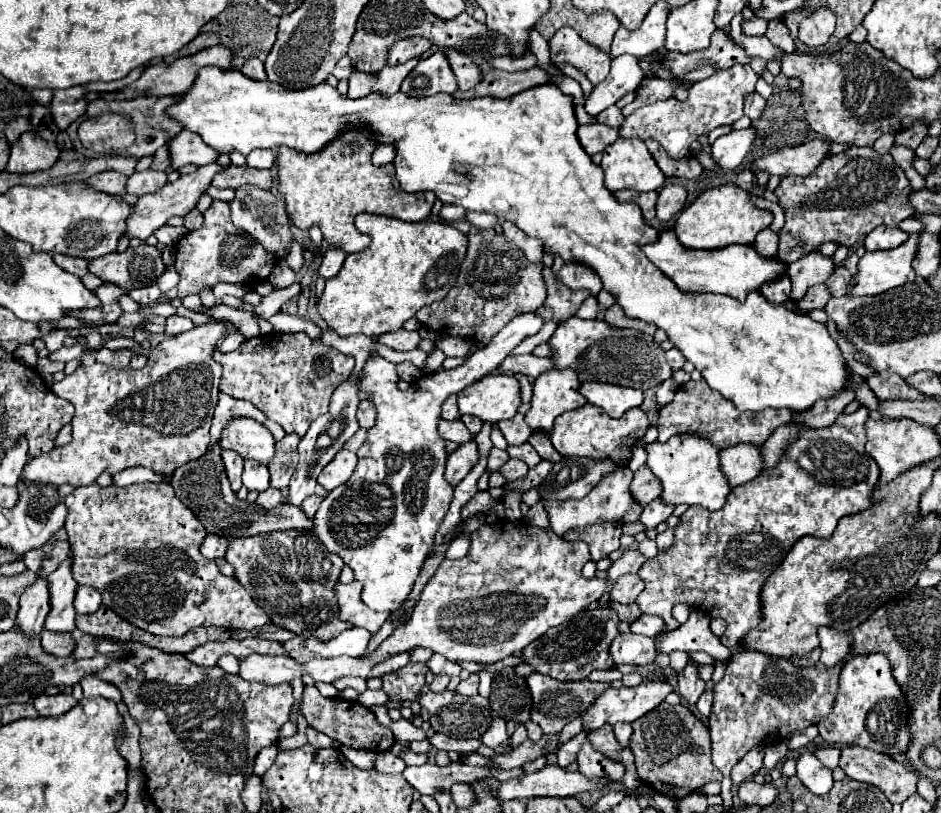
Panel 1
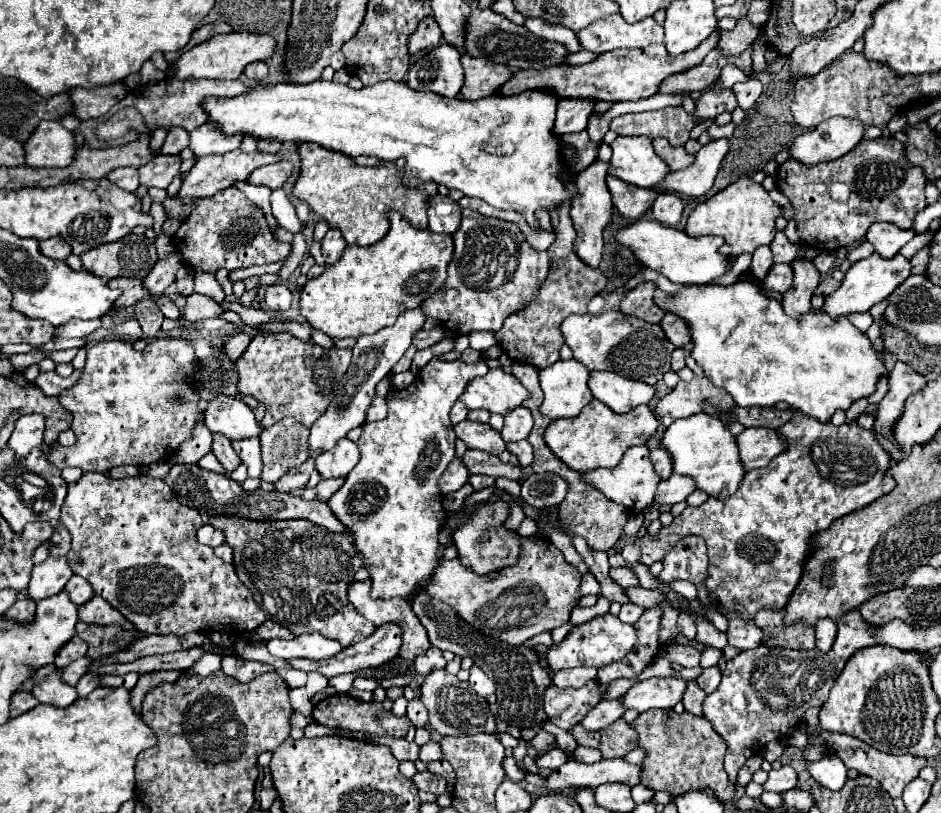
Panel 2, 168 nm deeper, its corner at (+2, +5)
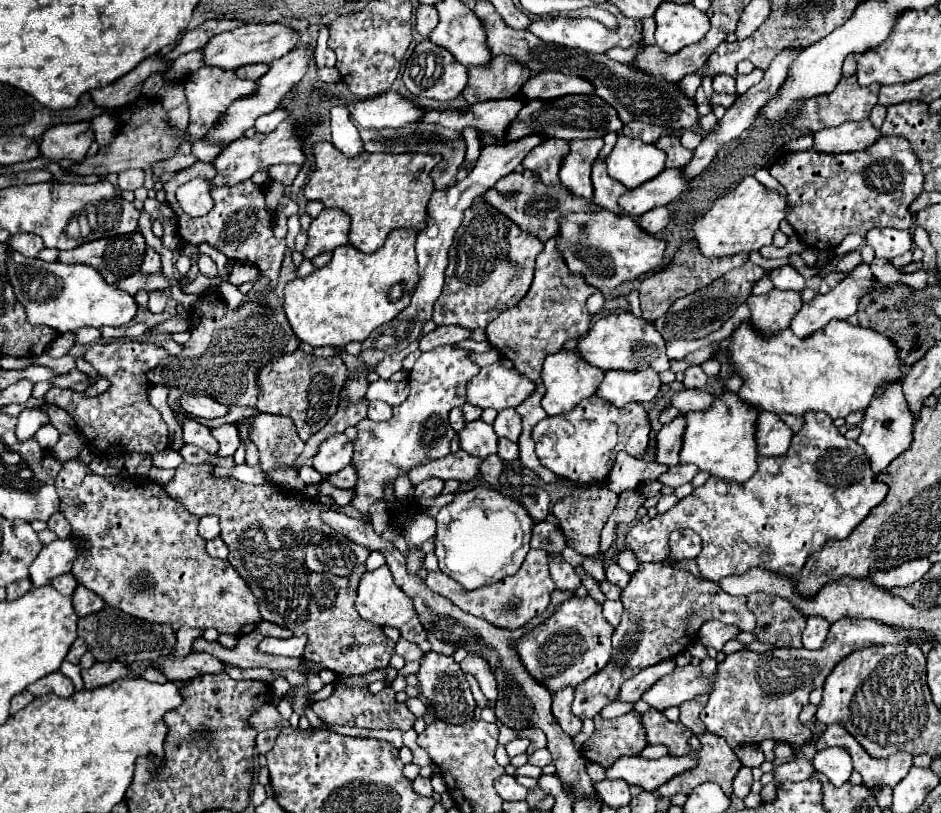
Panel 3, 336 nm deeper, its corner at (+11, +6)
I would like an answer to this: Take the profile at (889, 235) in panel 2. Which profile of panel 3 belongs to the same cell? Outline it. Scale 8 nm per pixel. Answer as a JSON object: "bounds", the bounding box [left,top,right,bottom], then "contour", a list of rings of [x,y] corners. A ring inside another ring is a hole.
{"bounds":[867,229,913,259],"contour":[[[871,229],[867,233],[867,245],[875,249],[875,255],[881,259],[893,259],[911,249],[913,239],[909,231],[899,229]]]}

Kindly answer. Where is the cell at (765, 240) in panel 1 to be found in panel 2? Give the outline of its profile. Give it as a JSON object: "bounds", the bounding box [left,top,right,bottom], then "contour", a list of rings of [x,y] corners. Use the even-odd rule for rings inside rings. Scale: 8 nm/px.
{"bounds":[750,246,772,280],"contour":[[[760,246],[754,254],[752,254],[752,264],[750,264],[750,272],[756,280],[764,280],[764,276],[768,274],[772,266],[772,250],[770,246]]]}

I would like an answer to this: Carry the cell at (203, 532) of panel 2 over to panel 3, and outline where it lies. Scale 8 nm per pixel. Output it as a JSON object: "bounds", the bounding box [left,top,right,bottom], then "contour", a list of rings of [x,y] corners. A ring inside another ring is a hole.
{"bounds":[199,515,219,539],"contour":[[[205,515],[201,521],[199,521],[199,535],[203,539],[215,539],[219,537],[219,519],[215,515]]]}

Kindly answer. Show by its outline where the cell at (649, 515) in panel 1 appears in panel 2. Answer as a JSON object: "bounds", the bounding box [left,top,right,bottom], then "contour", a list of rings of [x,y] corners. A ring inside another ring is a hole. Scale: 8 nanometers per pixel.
{"bounds":[654,474,694,506],"contour":[[[672,474],[668,480],[662,480],[658,484],[656,496],[654,496],[654,504],[658,506],[666,506],[666,504],[678,504],[684,502],[688,498],[688,494],[694,492],[694,480],[690,480],[688,476],[678,476]]]}

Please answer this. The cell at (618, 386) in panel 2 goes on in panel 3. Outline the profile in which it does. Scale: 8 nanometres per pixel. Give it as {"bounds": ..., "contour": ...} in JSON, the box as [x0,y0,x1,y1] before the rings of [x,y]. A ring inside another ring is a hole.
{"bounds":[597,371,661,407],"contour":[[[607,371],[603,383],[599,385],[597,395],[611,401],[617,407],[623,407],[631,401],[647,403],[657,397],[661,389],[659,375],[649,371]]]}

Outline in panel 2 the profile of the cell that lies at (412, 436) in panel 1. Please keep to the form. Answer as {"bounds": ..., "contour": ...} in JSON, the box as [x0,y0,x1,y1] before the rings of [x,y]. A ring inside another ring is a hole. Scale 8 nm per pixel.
{"bounds":[328,358,488,600],"contour":[[[432,358],[418,372],[418,378],[408,388],[388,390],[386,420],[366,422],[362,426],[362,436],[358,440],[360,462],[346,476],[342,488],[336,494],[332,494],[332,498],[328,500],[328,506],[330,510],[334,510],[334,516],[346,526],[346,530],[352,534],[352,544],[358,556],[362,558],[364,568],[370,572],[370,580],[372,580],[370,596],[374,600],[378,598],[388,600],[394,596],[406,598],[412,592],[412,588],[422,578],[426,578],[436,566],[438,532],[446,524],[446,510],[442,506],[444,496],[442,492],[438,492],[438,480],[446,470],[448,462],[454,458],[454,440],[456,440],[448,414],[454,402],[458,400],[458,396],[468,386],[468,382],[478,376],[484,376],[486,372],[488,372],[486,360],[466,364],[462,360],[442,362],[438,358]],[[376,484],[382,484],[386,492],[376,492]]]}

